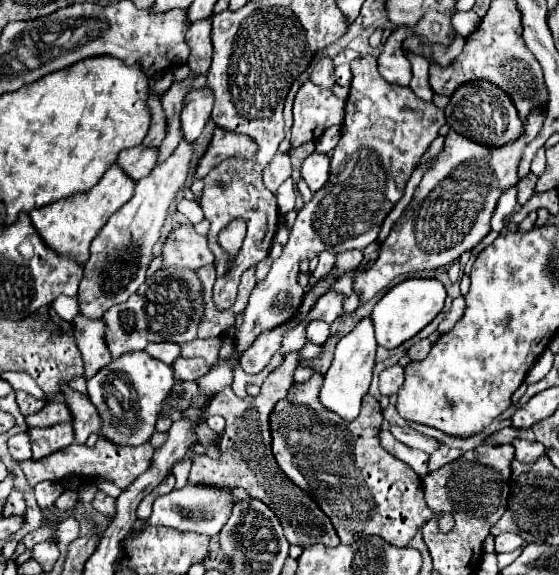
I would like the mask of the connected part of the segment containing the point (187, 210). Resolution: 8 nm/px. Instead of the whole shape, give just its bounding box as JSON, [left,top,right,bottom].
[177,200,205,224]

